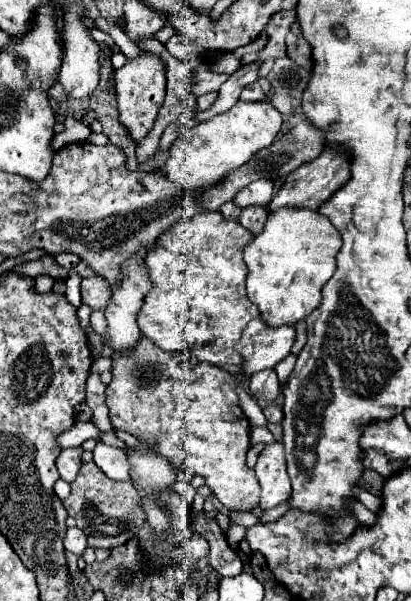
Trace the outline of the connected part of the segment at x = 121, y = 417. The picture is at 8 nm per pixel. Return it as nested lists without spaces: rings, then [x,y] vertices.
[[[141,339],[129,353],[115,353],[111,359],[113,381],[107,385],[107,407],[113,429],[153,443],[157,453],[165,455],[165,459],[169,459],[177,469],[183,469],[187,475],[201,475],[207,487],[227,509],[251,511],[251,507],[257,507],[261,489],[255,471],[245,467],[249,451],[249,421],[239,407],[235,391],[237,381],[233,375],[211,363],[193,365],[189,355],[165,353],[149,339]]]

